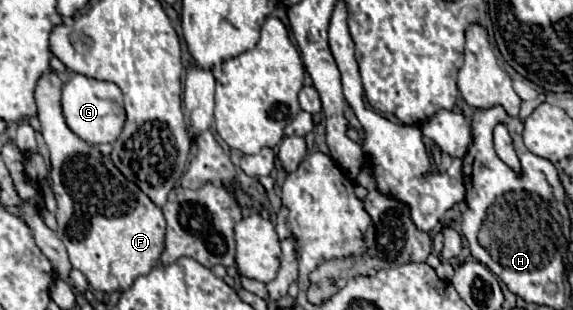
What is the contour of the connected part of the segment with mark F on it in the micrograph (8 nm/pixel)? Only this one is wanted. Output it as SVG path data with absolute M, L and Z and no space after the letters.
M52 70L50 74L44 74L36 86L36 104L38 104L38 118L42 124L42 136L50 150L50 178L52 178L52 192L56 196L56 236L66 246L68 258L76 270L80 270L88 284L94 290L100 292L112 292L112 290L128 290L134 282L134 278L148 274L160 254L162 254L162 234L166 230L166 220L162 218L162 210L130 180L124 178L124 174L112 164L110 156L100 154L96 148L92 148L88 142L78 138L64 120L62 104L62 80Z

